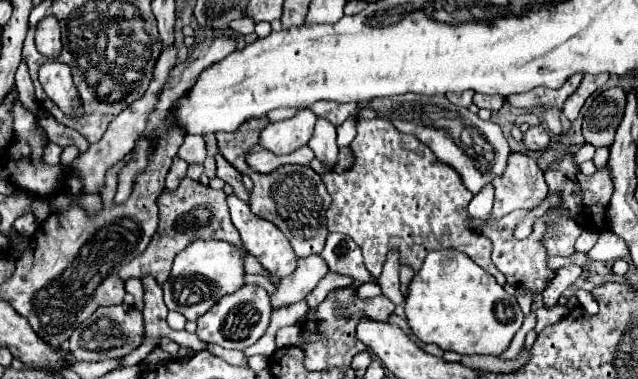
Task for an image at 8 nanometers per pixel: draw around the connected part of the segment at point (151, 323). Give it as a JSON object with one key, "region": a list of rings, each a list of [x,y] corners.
{"region":[[[145,277],[143,279],[143,287],[145,287],[145,309],[143,309],[143,317],[145,317],[145,339],[161,339],[161,337],[169,337],[173,335],[173,329],[169,329],[165,317],[167,317],[167,307],[163,303],[163,291],[157,285],[157,281],[153,277]]]}

